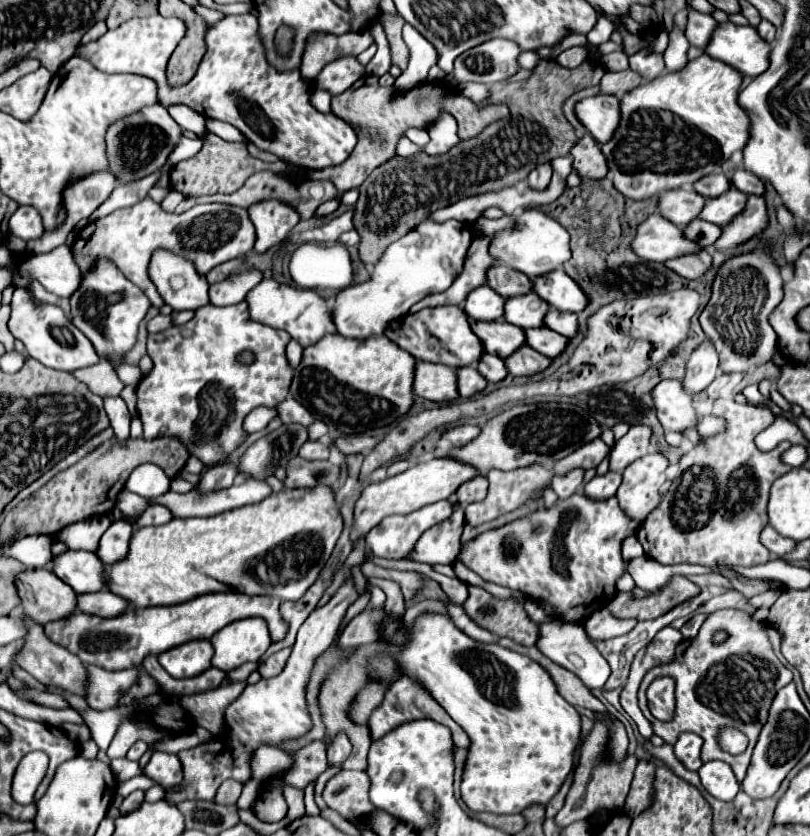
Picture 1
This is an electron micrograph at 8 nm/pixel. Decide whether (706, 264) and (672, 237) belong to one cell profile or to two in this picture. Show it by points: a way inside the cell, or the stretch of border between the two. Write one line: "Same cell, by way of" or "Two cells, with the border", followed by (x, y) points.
Two cells, with the border (665, 263), (668, 260), (673, 260), (674, 258), (681, 258), (682, 256), (689, 256), (691, 253), (701, 252), (701, 249), (704, 248)

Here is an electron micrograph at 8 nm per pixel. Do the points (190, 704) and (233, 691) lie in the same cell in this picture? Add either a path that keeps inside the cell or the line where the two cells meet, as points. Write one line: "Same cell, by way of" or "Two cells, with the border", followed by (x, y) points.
Same cell, by way of (192, 706)

